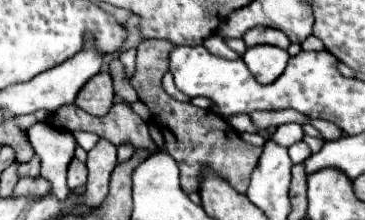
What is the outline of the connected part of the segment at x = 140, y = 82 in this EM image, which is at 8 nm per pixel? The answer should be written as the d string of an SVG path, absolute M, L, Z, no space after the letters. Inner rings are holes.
M145 40L137 48L137 70L131 78L131 86L137 90L139 100L147 104L153 122L163 132L163 152L171 154L181 170L181 190L185 194L197 192L201 170L203 166L209 166L221 178L225 178L237 192L245 194L249 186L249 176L257 166L263 146L251 146L249 142L243 142L243 138L239 138L239 132L235 132L219 114L197 108L187 102L179 102L161 88L161 78L169 70L169 54L173 48L175 44L167 40Z

